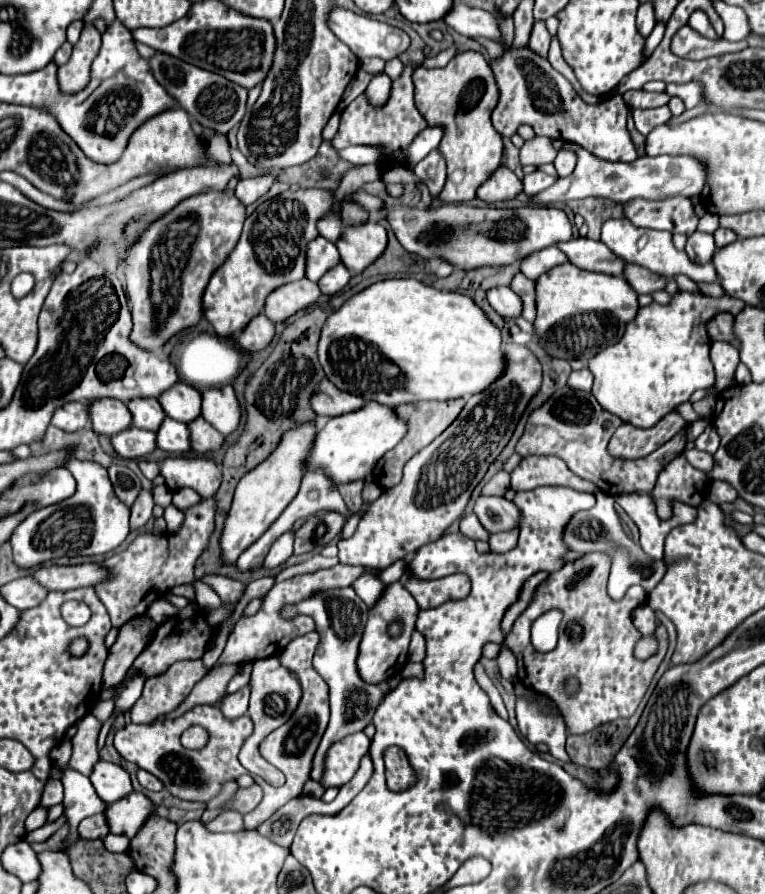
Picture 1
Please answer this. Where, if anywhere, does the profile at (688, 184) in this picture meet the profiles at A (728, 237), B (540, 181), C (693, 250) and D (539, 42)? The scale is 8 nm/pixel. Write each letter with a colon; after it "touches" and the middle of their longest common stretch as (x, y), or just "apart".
A: apart
B: touches (545, 188)
C: apart
D: apart

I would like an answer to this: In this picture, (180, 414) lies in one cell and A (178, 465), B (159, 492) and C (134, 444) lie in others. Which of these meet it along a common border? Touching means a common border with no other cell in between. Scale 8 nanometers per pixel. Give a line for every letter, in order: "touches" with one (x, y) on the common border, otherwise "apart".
A: apart
B: apart
C: apart

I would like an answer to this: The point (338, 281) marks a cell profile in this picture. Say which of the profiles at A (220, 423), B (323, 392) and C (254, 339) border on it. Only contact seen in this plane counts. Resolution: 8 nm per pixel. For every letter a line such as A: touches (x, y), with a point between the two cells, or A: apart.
A: apart
B: apart
C: apart

